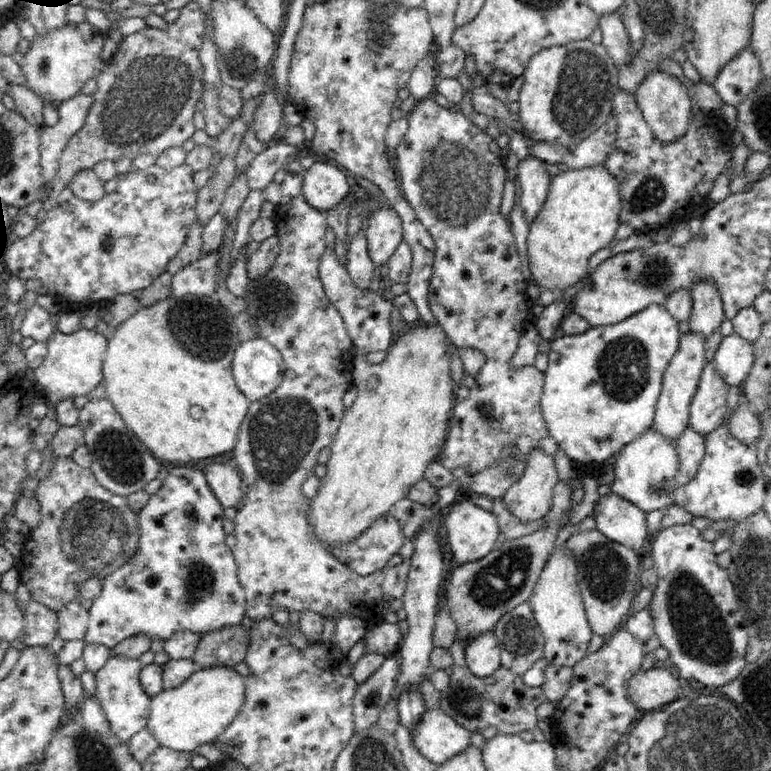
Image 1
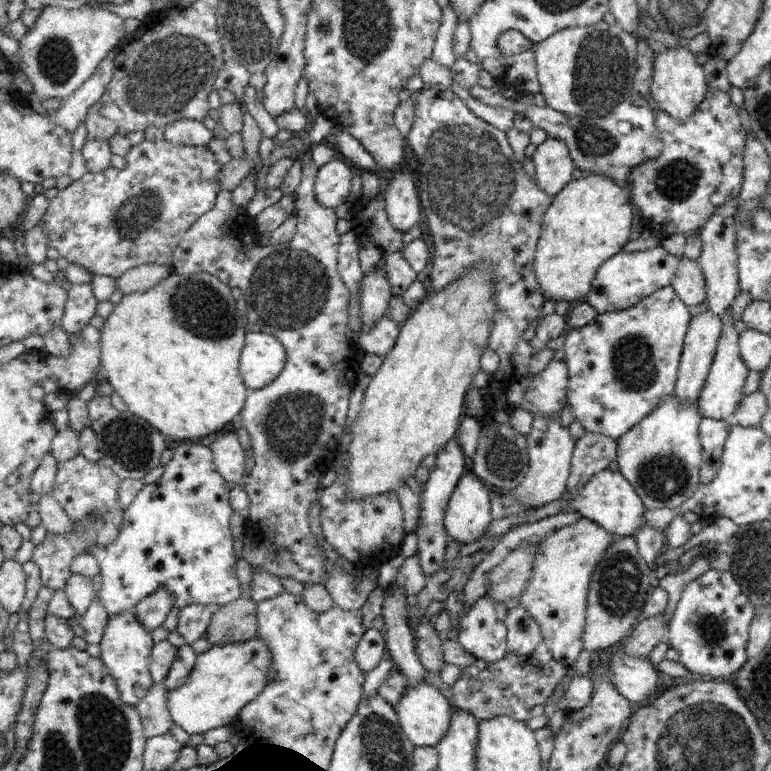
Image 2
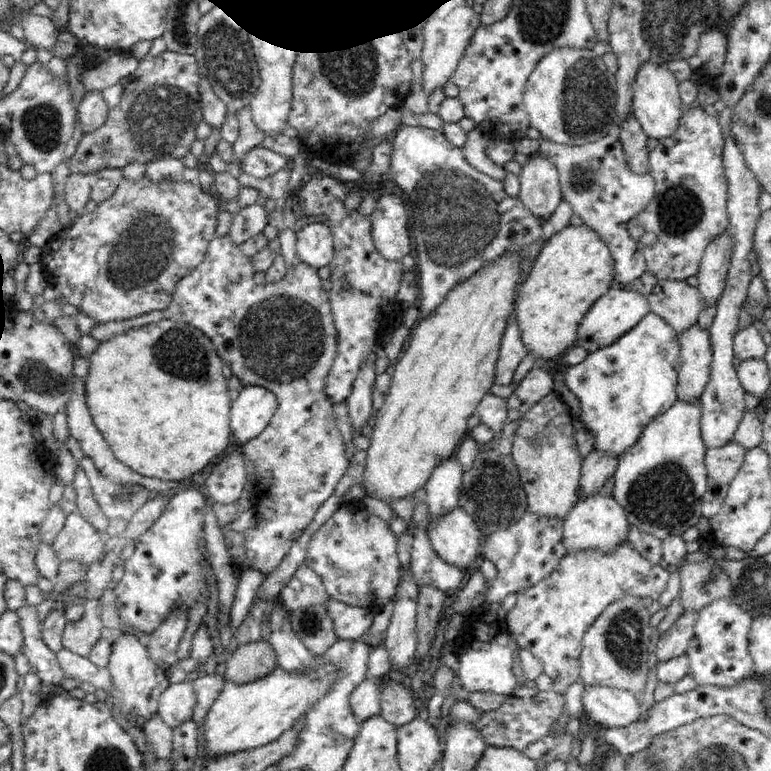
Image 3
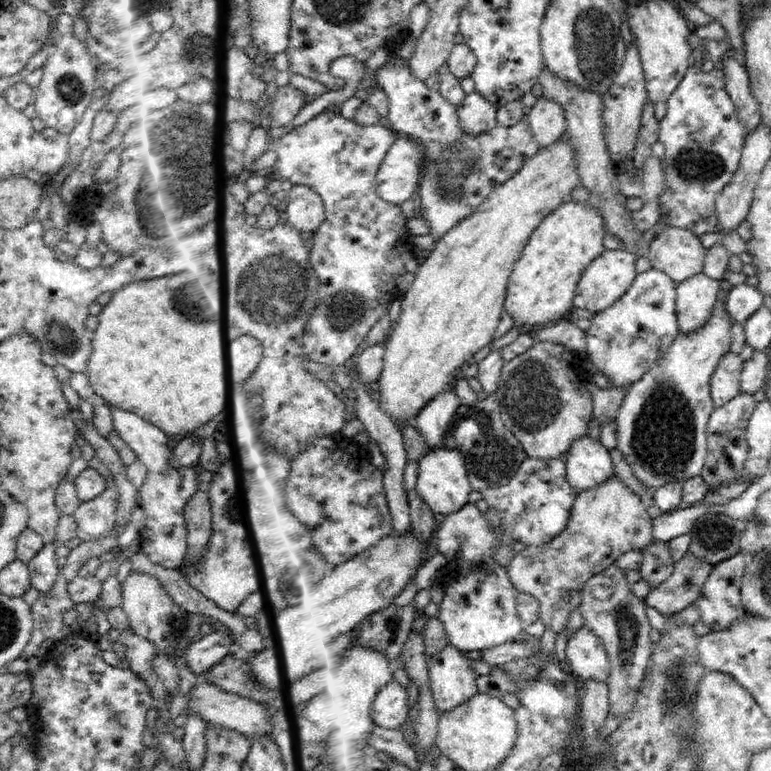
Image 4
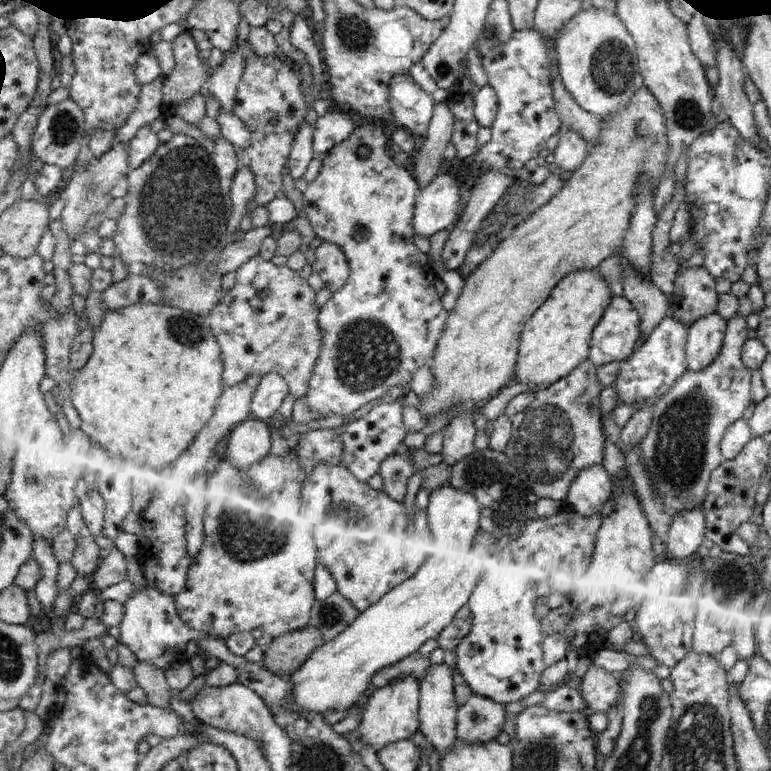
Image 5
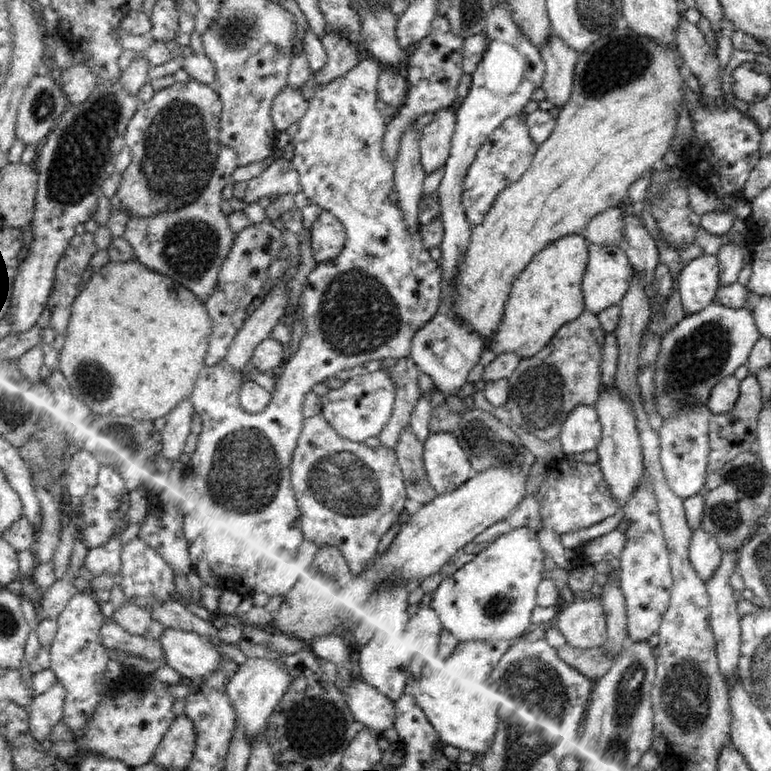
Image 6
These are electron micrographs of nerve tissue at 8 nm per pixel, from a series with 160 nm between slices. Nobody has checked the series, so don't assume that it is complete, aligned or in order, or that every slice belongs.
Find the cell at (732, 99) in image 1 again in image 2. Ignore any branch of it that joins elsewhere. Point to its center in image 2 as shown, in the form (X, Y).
(764, 46)

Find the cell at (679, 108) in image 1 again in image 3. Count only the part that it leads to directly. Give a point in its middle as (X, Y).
(656, 105)

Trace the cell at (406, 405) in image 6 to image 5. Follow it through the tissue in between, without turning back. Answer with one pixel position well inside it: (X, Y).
(394, 473)

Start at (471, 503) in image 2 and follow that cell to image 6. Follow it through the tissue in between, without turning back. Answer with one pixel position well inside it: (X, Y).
(449, 465)

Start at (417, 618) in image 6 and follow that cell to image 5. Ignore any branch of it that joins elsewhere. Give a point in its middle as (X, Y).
(439, 707)

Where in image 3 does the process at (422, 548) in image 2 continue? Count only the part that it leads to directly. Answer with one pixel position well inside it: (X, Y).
(444, 494)

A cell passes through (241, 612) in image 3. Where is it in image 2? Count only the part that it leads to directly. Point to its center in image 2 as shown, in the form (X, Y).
(177, 535)

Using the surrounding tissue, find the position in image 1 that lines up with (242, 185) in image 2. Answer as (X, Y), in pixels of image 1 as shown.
(227, 200)

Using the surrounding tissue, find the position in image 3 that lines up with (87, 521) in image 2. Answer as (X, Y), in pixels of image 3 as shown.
(86, 573)

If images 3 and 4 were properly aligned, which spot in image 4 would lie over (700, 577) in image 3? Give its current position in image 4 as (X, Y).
(696, 538)

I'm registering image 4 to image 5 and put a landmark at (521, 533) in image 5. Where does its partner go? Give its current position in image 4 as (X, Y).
(512, 483)

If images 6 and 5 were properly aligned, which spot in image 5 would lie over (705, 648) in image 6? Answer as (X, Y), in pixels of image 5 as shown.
(719, 702)

